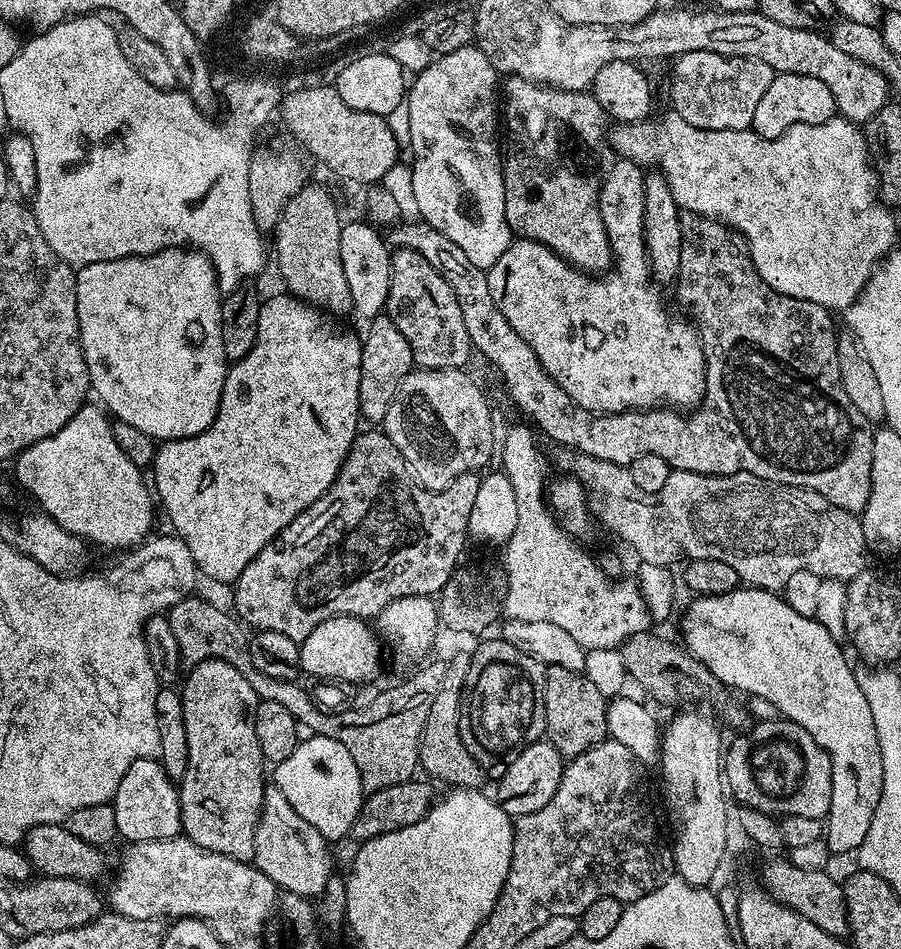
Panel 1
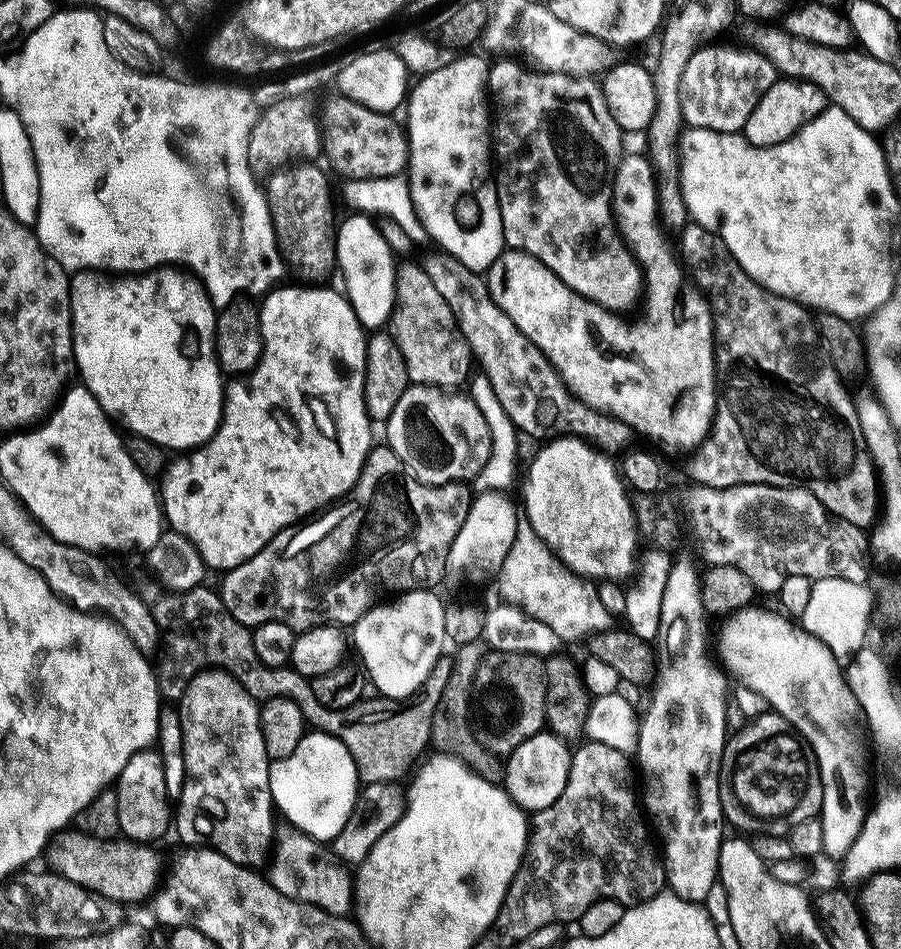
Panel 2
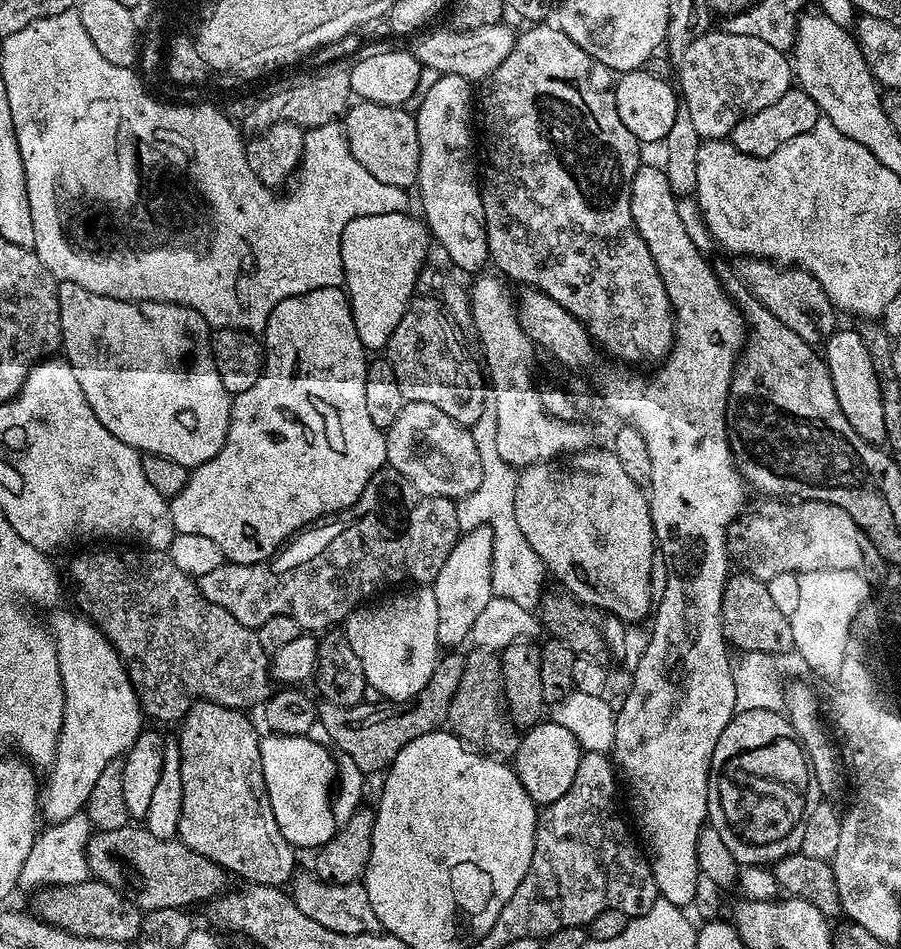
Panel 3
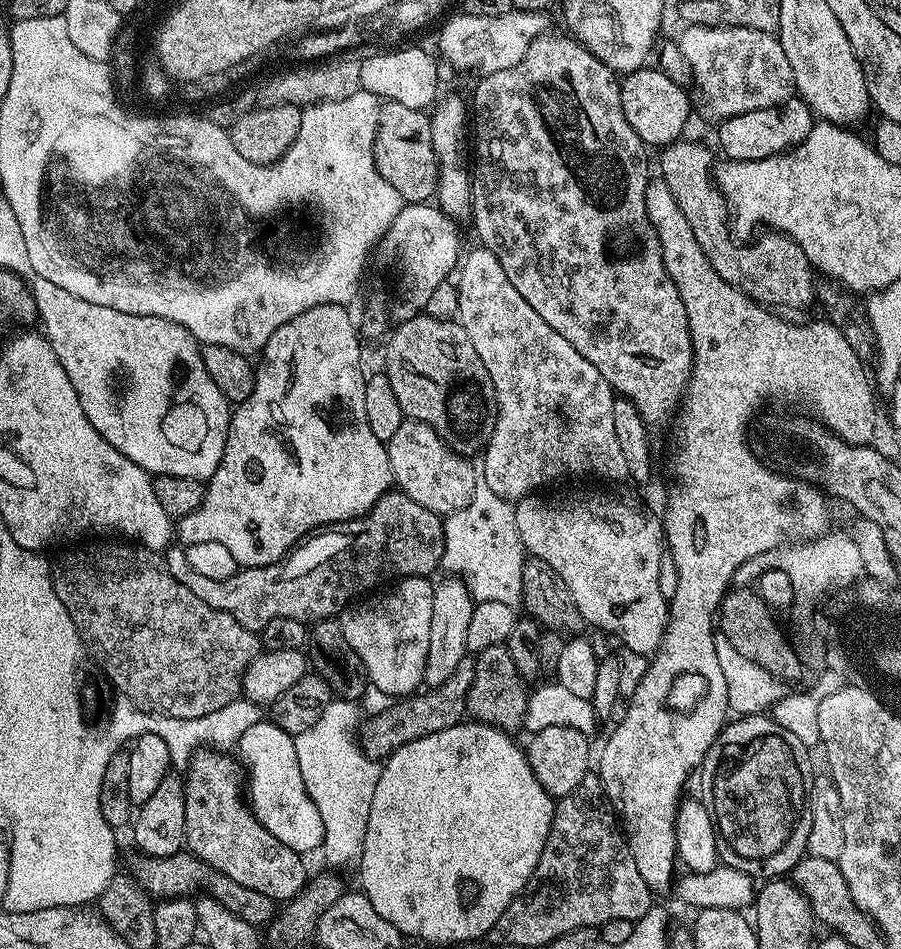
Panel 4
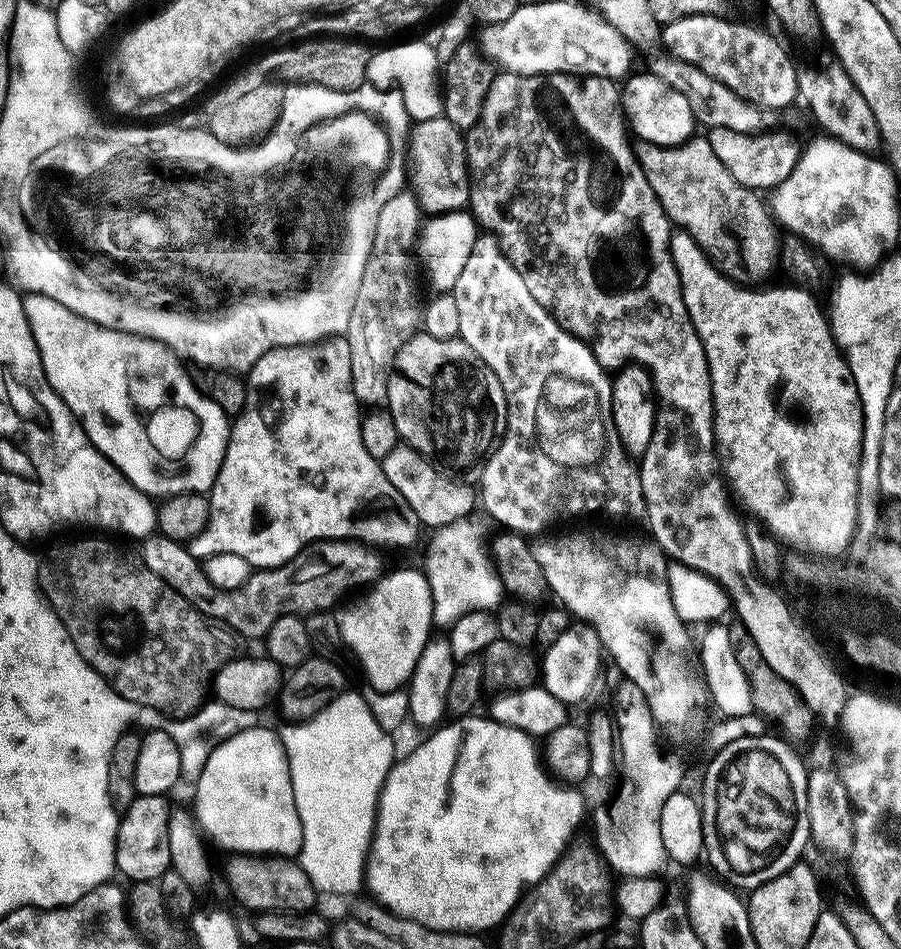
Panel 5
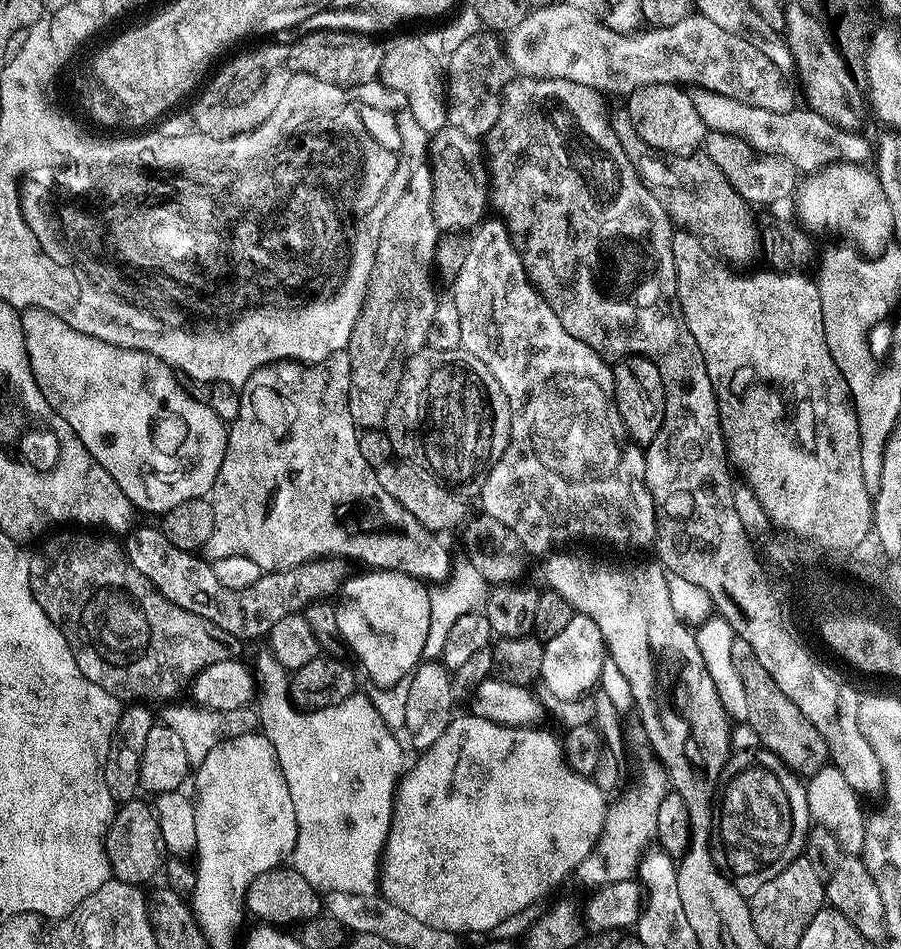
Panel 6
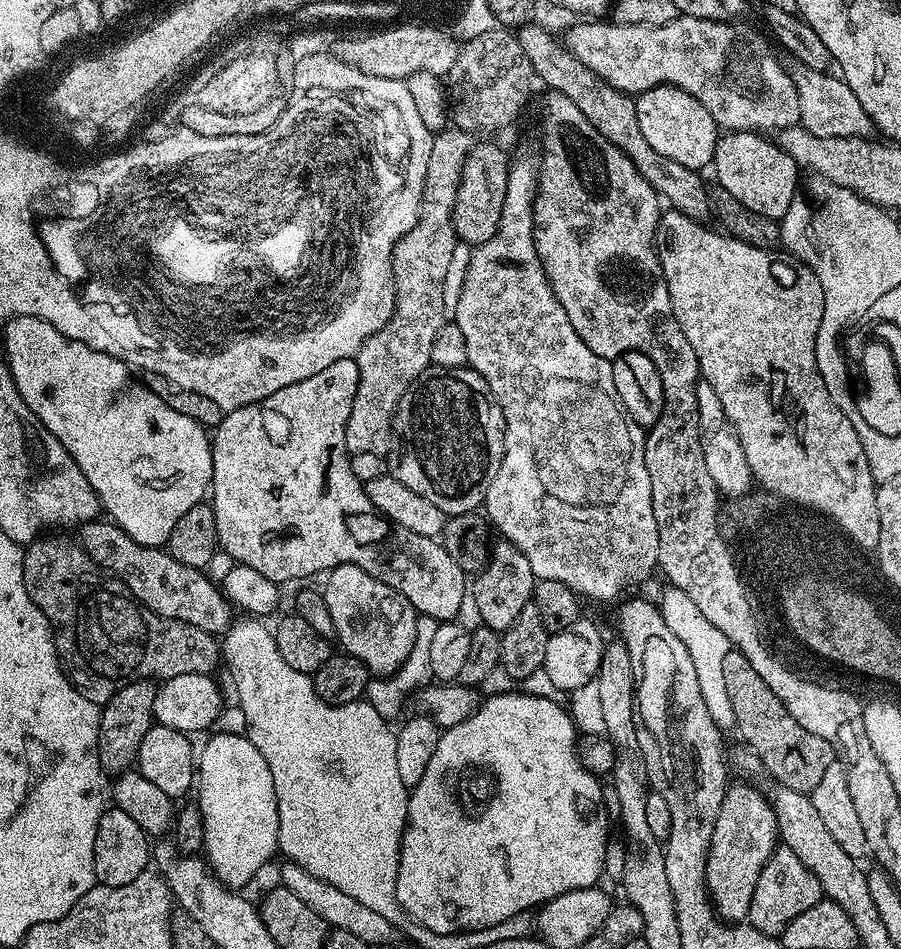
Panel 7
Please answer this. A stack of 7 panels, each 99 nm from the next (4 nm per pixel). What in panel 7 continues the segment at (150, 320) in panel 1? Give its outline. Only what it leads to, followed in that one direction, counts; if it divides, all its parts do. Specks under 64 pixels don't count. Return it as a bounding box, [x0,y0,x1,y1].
[2,316,212,548]

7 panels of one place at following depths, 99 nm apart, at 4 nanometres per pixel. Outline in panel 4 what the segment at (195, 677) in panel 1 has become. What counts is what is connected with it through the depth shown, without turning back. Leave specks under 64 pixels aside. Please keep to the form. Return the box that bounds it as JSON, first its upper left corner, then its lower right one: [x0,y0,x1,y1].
[184,750,310,902]

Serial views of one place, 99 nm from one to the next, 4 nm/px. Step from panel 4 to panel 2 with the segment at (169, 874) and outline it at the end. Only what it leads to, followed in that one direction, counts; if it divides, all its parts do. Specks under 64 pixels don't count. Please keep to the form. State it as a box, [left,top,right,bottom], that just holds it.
[46,830,161,904]

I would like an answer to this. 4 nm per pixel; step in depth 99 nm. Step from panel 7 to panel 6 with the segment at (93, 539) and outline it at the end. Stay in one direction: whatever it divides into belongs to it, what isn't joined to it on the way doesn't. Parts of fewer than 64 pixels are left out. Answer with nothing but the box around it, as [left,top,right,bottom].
[126,527,350,640]

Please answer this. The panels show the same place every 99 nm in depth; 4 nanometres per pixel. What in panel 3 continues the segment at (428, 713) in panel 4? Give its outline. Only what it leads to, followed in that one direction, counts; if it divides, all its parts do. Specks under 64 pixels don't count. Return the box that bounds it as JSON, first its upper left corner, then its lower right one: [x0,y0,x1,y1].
[318,650,465,774]

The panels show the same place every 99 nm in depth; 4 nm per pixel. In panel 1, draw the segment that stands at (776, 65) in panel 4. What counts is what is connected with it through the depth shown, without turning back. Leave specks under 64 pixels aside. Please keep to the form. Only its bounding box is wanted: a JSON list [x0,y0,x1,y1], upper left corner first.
[671,50,774,130]

